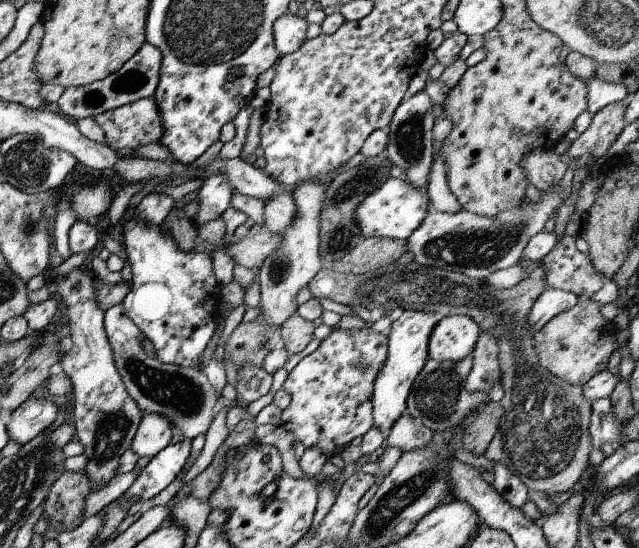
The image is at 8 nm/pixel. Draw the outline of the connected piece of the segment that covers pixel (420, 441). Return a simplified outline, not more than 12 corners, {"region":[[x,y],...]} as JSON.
{"region":[[405,410],[387,430],[385,447],[424,449],[434,432]]}

